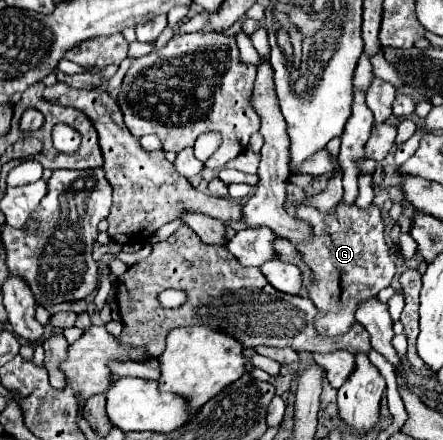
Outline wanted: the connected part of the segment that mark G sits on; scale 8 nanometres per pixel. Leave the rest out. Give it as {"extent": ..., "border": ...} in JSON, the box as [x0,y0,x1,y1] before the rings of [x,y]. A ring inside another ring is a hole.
{"extent":[296,203,396,337],"border":[[[340,203],[334,213],[324,215],[312,207],[298,205],[296,219],[308,221],[314,229],[314,239],[296,247],[314,271],[314,283],[308,285],[308,297],[320,311],[316,317],[316,329],[320,335],[328,337],[346,333],[354,321],[356,305],[362,299],[378,295],[380,289],[390,285],[396,273],[384,241],[384,221],[380,217],[380,209],[376,205],[358,209],[356,205],[348,207]]]}

